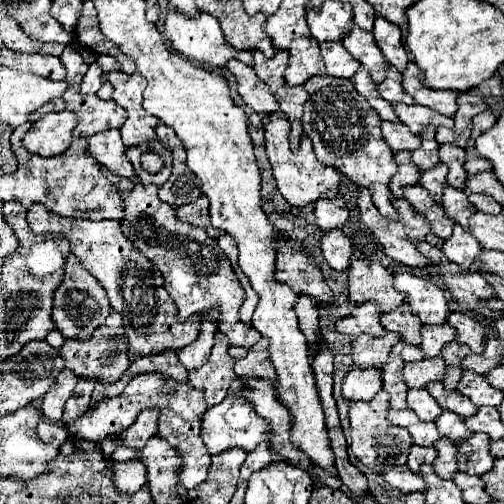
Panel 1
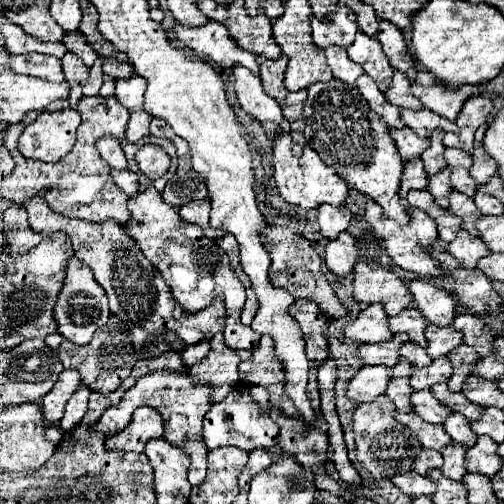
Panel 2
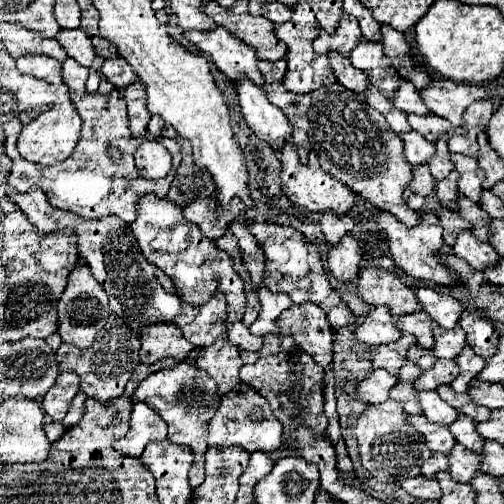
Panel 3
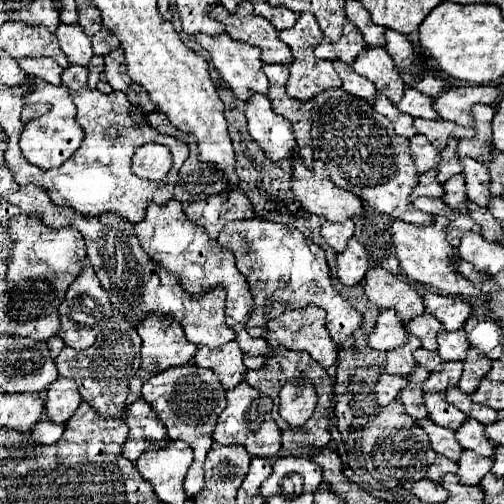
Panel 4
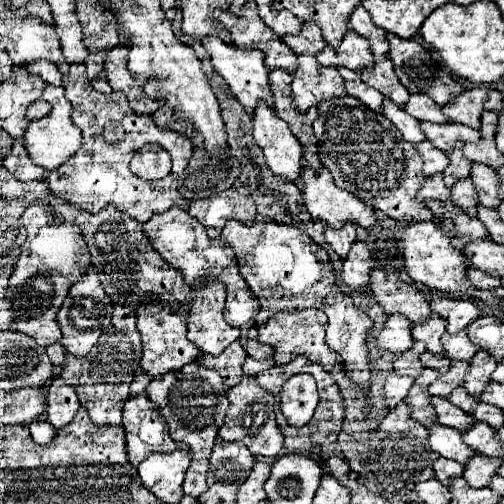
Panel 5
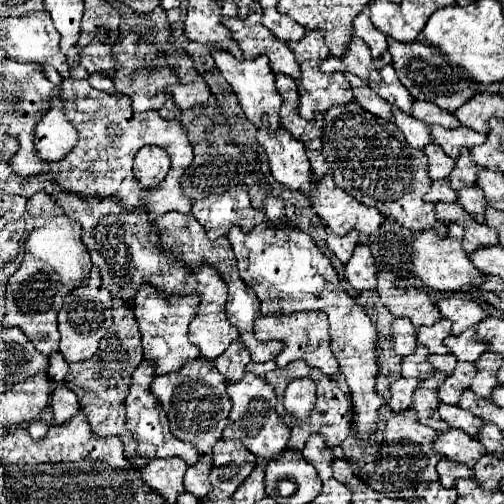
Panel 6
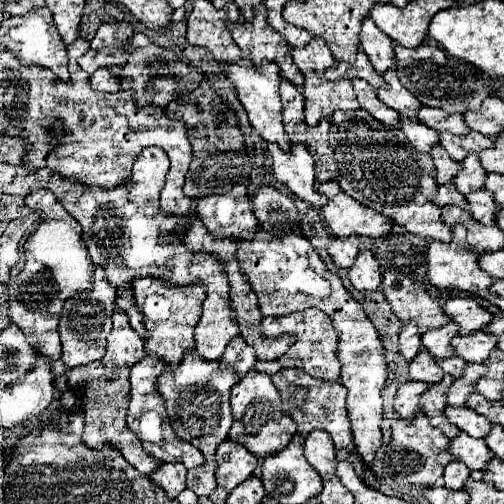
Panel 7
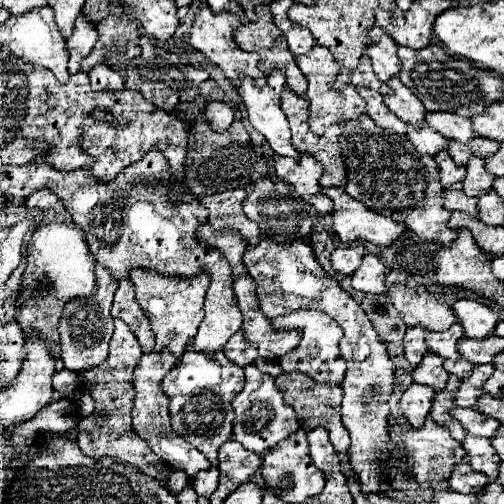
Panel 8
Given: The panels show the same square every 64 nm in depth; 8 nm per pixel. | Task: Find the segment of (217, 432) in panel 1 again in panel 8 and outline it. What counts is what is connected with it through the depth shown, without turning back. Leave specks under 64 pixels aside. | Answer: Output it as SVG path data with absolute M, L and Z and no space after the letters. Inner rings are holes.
M254 364L246 370L244 388L232 400L232 408L236 412L236 424L232 428L232 440L240 442L246 450L264 456L264 452L276 448L280 440L286 440L292 432L296 432L298 420L290 406L284 404L282 394L274 386L274 378L270 374L260 372Z

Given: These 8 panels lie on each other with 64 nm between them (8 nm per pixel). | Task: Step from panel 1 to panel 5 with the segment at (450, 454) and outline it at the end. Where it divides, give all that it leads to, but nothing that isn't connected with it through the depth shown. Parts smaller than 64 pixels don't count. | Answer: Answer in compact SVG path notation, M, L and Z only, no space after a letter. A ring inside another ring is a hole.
M474 454L464 464L464 480L472 484L474 488L488 486L488 480L496 474L496 468L500 466L500 458L488 458L482 454Z

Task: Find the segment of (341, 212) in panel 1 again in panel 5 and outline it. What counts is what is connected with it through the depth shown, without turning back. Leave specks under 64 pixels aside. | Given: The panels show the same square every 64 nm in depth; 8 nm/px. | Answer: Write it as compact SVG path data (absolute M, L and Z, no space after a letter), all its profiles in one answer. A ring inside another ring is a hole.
M344 224L344 228L340 228L340 230L336 230L336 228L332 230L330 226L326 226L324 238L326 238L326 242L330 244L330 248L332 248L340 258L344 258L344 256L348 254L348 250L350 250L352 242L356 240L356 226L354 226L354 224Z

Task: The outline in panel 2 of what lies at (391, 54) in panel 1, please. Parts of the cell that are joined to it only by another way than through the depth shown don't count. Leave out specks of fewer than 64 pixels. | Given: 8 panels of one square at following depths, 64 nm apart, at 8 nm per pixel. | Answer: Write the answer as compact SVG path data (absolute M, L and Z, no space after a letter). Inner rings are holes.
M382 20L374 38L382 44L384 54L390 60L390 66L394 70L404 72L410 80L414 80L414 62L412 62L412 56L408 54L408 48L406 48L402 32L394 24Z

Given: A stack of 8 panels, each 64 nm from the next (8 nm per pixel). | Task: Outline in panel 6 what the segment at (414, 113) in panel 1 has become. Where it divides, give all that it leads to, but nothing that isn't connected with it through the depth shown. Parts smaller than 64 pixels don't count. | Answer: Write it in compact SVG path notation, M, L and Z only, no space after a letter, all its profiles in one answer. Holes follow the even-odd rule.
M428 126L432 132L432 142L438 144L448 156L456 158L462 148L478 146L486 140L486 134L480 134L470 128L440 128L440 126Z

